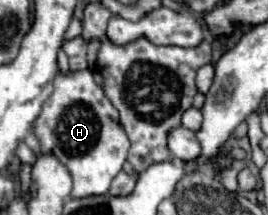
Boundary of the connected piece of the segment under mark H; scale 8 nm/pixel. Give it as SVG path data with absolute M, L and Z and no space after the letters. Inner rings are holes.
M89 70L55 76L55 90L49 96L49 100L45 102L43 112L37 118L33 132L37 134L37 138L41 142L41 152L53 152L69 168L69 172L73 176L73 192L71 192L73 198L107 194L111 180L121 172L121 166L129 152L129 138L119 122L119 114L113 108L113 104L109 102L109 98L103 94L101 86L93 80L93 74Z

